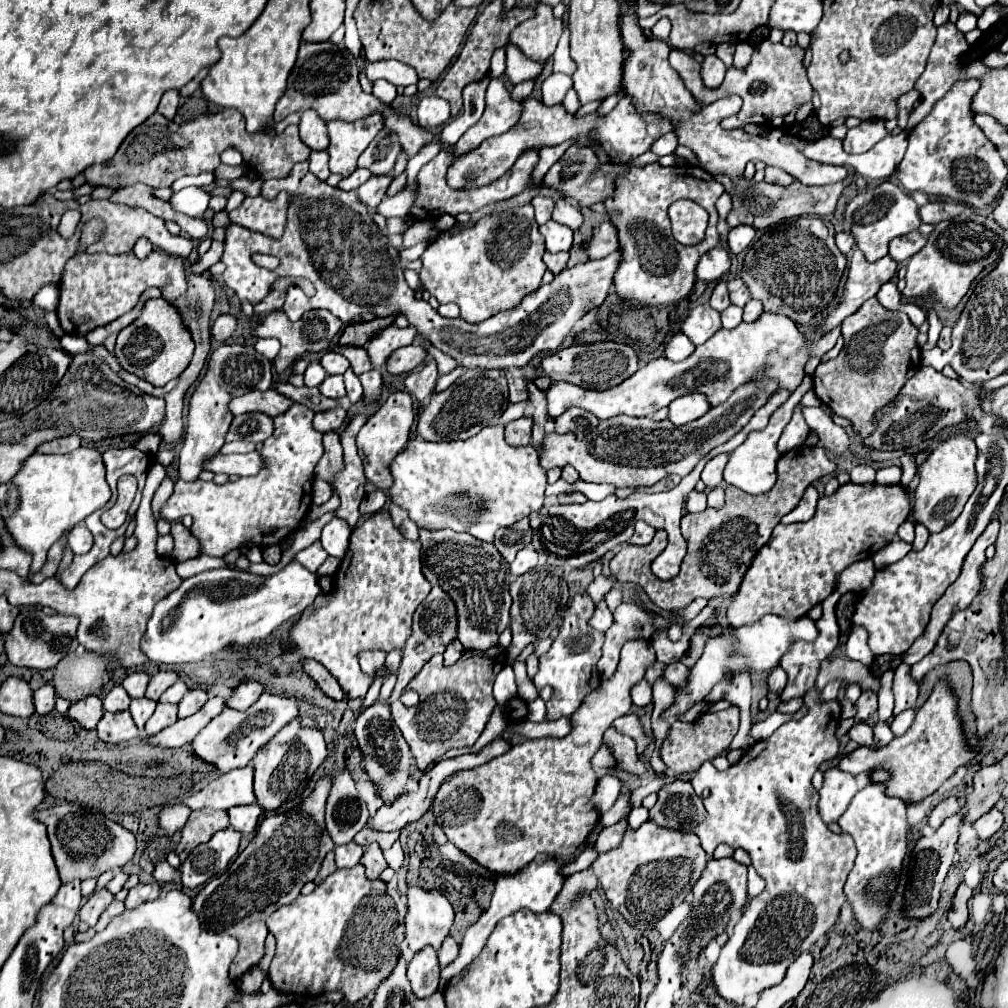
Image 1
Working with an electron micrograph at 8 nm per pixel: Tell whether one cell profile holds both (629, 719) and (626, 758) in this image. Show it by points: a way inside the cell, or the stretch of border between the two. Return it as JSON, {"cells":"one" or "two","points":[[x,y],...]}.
{"cells":"two","points":[[612,726],[619,733],[632,737],[635,740],[635,743],[637,744],[637,753],[641,755]]}

